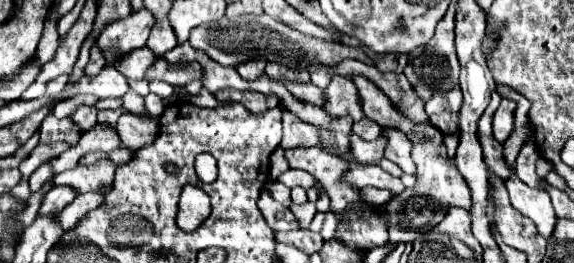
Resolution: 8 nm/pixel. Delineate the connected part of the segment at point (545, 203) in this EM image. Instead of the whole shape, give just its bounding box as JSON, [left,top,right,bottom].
[505,169,555,237]

